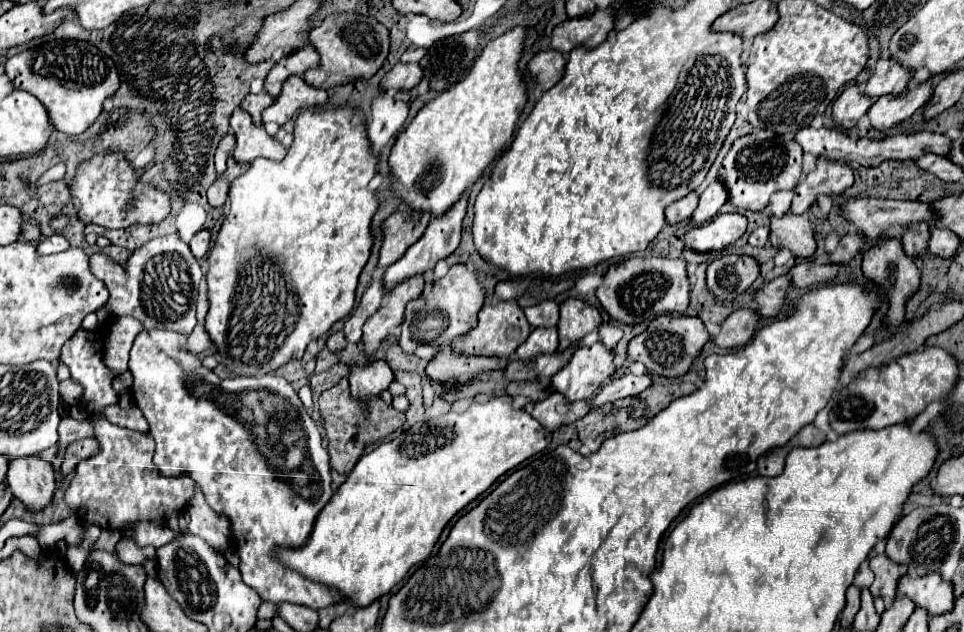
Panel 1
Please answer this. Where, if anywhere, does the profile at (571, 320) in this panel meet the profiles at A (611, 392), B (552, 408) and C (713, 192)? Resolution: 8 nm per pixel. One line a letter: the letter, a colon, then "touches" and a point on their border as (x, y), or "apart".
A: apart
B: apart
C: apart

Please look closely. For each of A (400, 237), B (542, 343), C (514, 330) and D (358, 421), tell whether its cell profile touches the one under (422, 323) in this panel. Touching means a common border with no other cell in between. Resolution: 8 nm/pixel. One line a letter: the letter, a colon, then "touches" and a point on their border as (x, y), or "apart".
A: apart
B: apart
C: touches (470, 329)
D: apart

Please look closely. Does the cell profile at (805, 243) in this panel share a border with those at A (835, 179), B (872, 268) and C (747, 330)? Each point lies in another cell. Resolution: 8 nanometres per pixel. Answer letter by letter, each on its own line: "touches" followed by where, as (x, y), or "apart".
A: touches (798, 213)
B: apart
C: apart

